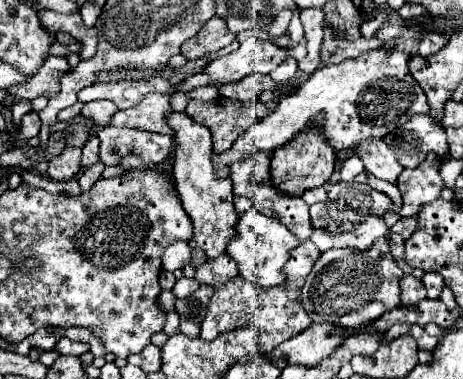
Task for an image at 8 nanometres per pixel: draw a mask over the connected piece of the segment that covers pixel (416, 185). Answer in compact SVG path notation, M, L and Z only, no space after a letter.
M426 159L414 169L404 169L400 173L398 189L402 193L402 207L400 217L414 217L418 215L420 207L424 203L430 203L440 197L440 189L444 187L442 177L438 175L440 161L438 159Z

